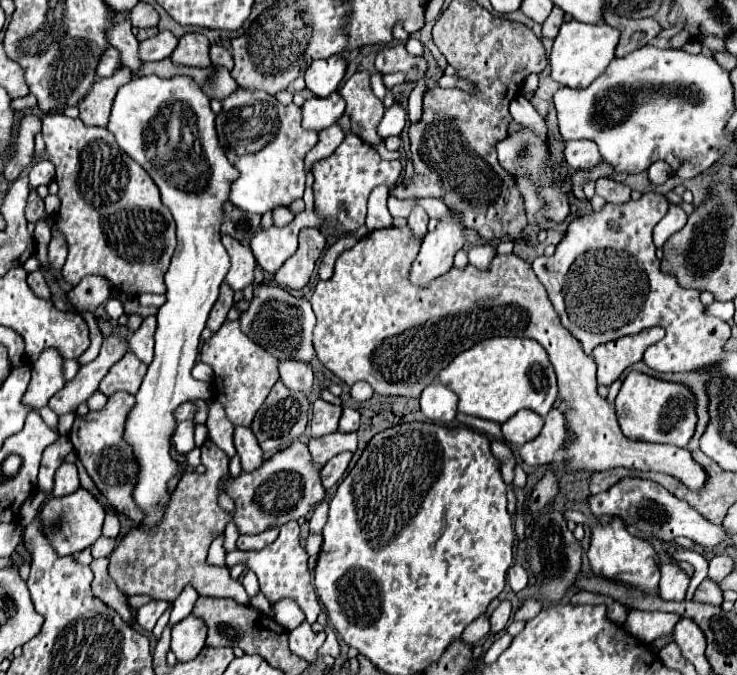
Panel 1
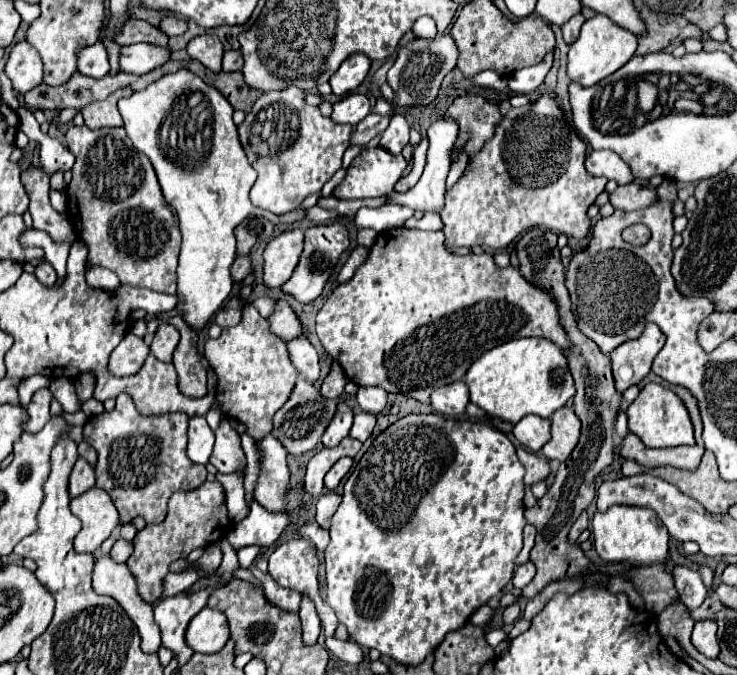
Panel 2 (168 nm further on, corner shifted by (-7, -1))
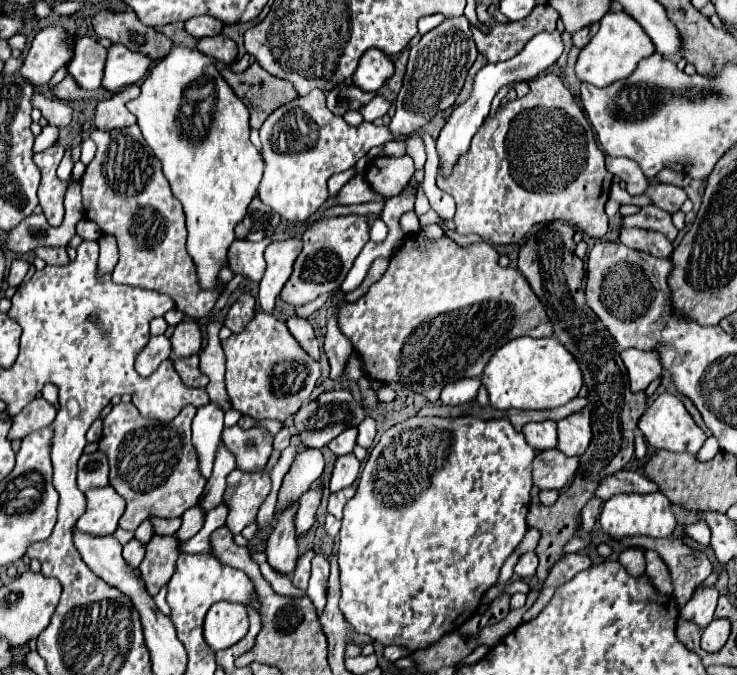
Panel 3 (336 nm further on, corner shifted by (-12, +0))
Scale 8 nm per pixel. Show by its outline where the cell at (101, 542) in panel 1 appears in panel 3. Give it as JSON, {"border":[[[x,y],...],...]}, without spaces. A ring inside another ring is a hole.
{"border":[[[132,538],[128,544],[124,544],[124,560],[132,566],[138,568],[140,562],[144,558],[144,544],[138,542],[136,538]]]}

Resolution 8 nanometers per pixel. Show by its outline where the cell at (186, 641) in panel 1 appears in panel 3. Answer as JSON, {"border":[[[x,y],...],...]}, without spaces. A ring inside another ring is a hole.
{"border":[[[216,602],[204,620],[204,640],[212,650],[234,646],[248,632],[248,616],[242,604]]]}

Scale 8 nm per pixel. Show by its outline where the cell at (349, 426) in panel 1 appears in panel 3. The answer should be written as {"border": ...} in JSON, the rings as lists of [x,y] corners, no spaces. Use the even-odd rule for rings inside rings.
{"border":[[[366,416],[362,424],[358,426],[358,444],[362,448],[370,448],[376,436],[376,420],[372,416]]]}

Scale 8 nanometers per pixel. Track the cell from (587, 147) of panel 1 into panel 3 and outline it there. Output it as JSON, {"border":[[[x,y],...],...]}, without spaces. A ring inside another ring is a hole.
{"border":[[[606,156],[606,168],[610,174],[618,176],[622,182],[626,182],[626,188],[630,190],[632,196],[638,196],[646,190],[648,180],[642,180],[642,172],[640,166],[634,160],[628,158],[610,158]]]}

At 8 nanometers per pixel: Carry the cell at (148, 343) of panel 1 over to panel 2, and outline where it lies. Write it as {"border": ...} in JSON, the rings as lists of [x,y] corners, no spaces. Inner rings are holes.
{"border":[[[163,323],[157,333],[155,333],[155,339],[151,343],[151,353],[159,359],[159,361],[171,361],[173,357],[173,351],[179,343],[179,331],[171,325],[171,323]]]}

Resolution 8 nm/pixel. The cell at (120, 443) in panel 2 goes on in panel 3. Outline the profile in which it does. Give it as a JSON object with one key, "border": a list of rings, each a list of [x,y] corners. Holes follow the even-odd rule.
{"border":[[[128,402],[116,404],[110,414],[102,420],[104,430],[100,438],[100,452],[108,456],[110,464],[110,486],[126,500],[126,512],[120,518],[120,528],[134,532],[140,522],[144,522],[148,516],[158,516],[158,518],[180,518],[184,510],[192,508],[198,504],[206,480],[198,470],[198,458],[194,452],[194,446],[190,442],[190,424],[196,414],[194,406],[186,406],[172,422],[156,422],[140,416],[138,408]]]}

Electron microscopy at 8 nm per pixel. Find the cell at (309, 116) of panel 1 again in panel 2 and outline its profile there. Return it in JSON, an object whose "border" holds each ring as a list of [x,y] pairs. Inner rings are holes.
{"border":[[[349,93],[345,95],[341,101],[337,101],[333,105],[333,121],[339,123],[351,123],[357,125],[359,121],[363,121],[367,115],[371,113],[371,103],[367,99],[367,95],[361,93]]]}

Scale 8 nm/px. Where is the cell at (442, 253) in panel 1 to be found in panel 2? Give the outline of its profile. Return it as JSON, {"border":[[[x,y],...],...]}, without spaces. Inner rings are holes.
{"border":[[[541,93],[525,107],[511,107],[497,123],[495,135],[471,157],[465,173],[445,193],[445,205],[441,211],[445,243],[449,247],[487,245],[491,249],[505,249],[519,233],[535,225],[545,225],[555,233],[565,233],[575,239],[587,237],[591,233],[587,209],[595,203],[597,195],[605,191],[607,177],[587,173],[585,157],[587,143],[581,141],[575,129],[567,123],[567,117],[553,95]]]}

